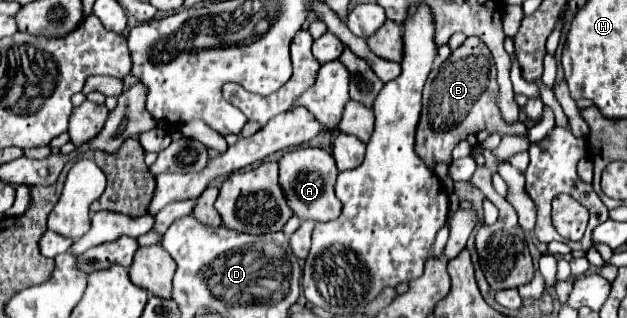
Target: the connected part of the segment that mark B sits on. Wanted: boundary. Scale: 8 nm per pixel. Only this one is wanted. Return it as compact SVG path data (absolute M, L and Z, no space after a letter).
M475 36L467 38L445 62L423 98L423 112L417 126L417 154L433 168L435 162L451 162L451 150L461 140L475 140L475 146L485 140L491 132L527 136L523 122L509 124L503 120L497 108L497 74L495 62L489 48Z

